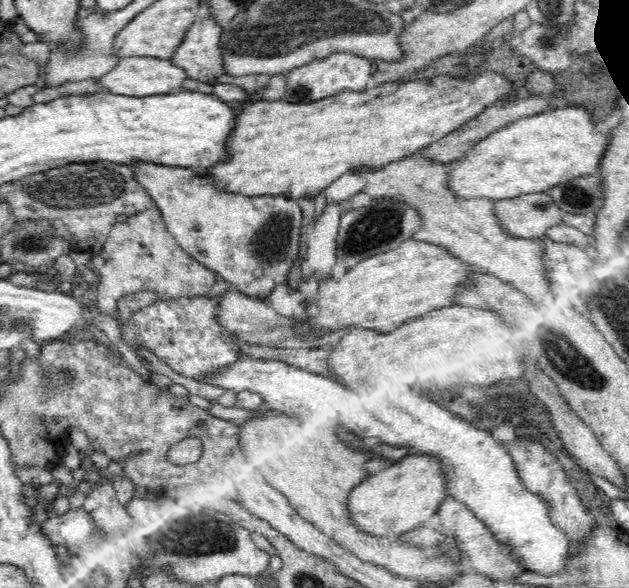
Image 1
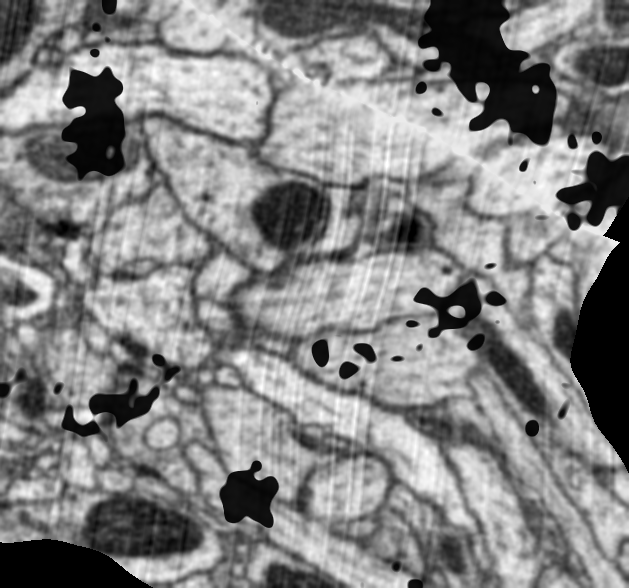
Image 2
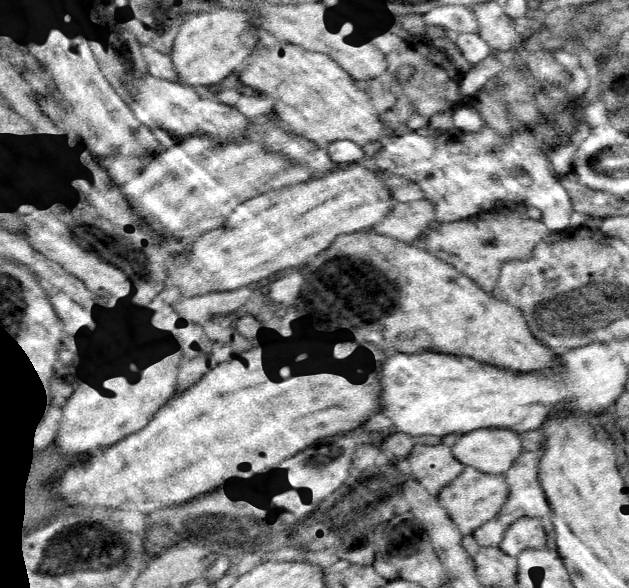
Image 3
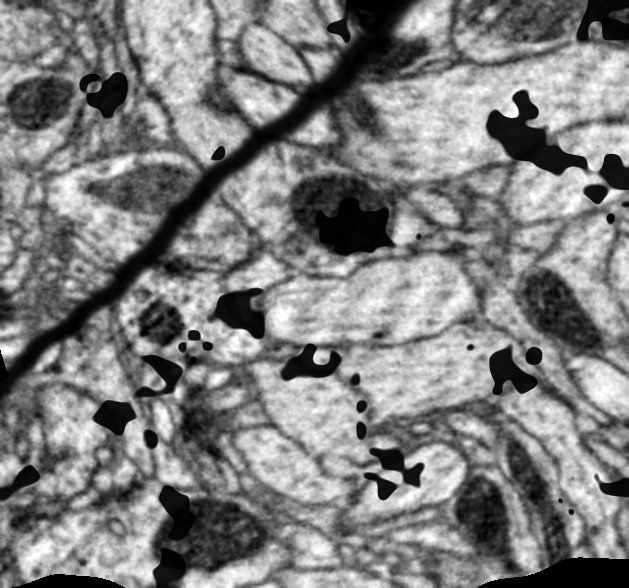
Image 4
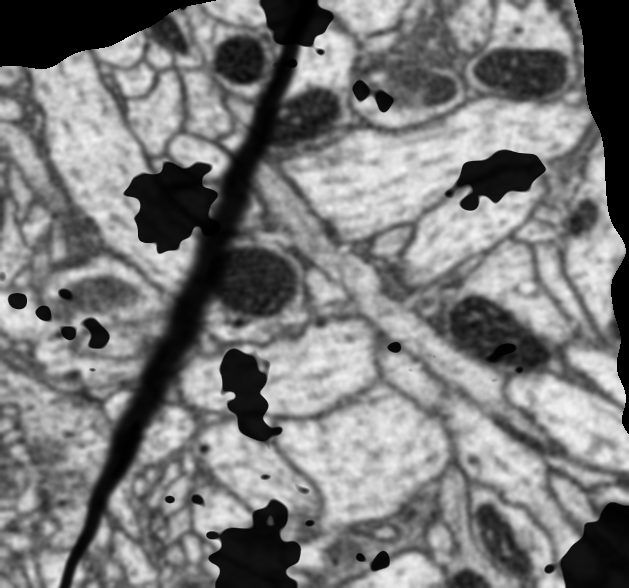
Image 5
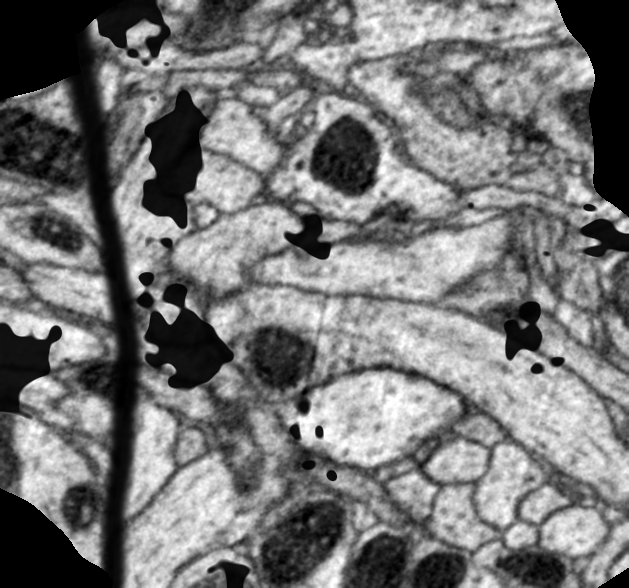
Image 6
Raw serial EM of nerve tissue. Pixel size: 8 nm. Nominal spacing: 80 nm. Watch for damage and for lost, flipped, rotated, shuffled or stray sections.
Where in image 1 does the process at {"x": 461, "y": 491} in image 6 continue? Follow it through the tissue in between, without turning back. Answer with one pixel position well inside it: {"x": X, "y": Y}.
{"x": 159, "y": 30}

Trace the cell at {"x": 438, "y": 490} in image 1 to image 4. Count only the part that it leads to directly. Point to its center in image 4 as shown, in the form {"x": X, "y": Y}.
{"x": 427, "y": 478}

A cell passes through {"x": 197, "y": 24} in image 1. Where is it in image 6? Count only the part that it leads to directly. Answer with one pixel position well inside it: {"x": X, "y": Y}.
{"x": 410, "y": 495}

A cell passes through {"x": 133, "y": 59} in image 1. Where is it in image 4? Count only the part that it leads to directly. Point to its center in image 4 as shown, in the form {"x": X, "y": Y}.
{"x": 265, "y": 52}

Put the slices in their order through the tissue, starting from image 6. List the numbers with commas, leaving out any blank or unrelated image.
6, 5, 4, 3, 2, 1

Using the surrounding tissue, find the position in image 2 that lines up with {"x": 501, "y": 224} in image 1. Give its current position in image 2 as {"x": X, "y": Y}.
{"x": 517, "y": 240}

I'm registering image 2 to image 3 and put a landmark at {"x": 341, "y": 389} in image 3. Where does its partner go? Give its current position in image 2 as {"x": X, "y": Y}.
{"x": 308, "y": 127}

